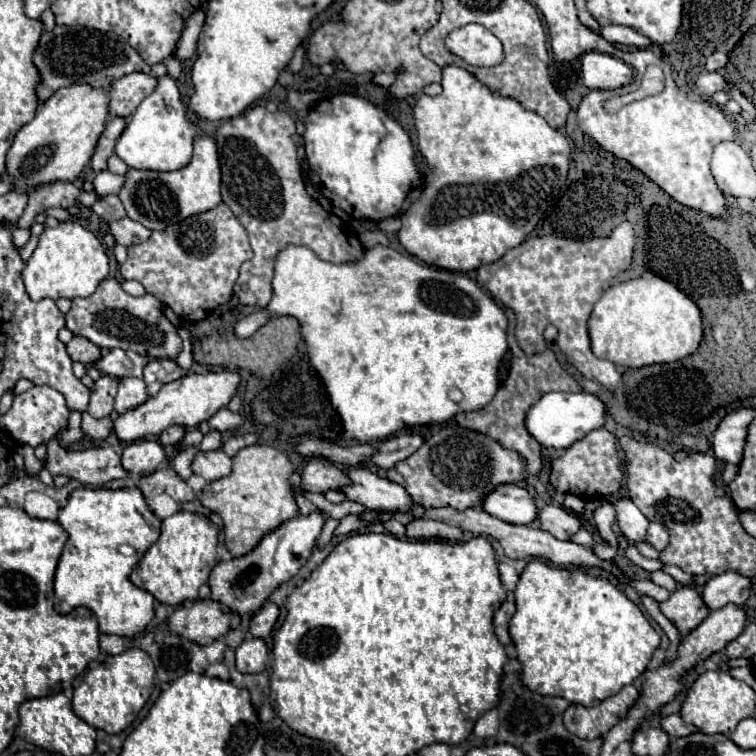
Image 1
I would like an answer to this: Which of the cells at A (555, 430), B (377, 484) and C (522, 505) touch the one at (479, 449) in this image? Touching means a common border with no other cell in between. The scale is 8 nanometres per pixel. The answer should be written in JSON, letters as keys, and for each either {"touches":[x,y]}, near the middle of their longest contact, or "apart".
{"A":"apart","B":{"touches":[395,483]},"C":{"touches":[491,490]}}

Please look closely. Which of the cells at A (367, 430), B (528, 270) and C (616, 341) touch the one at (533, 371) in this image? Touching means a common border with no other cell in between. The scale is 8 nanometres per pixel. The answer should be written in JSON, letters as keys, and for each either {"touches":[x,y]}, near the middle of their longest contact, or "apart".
{"A":{"touches":[478,409]},"B":{"touches":[522,349]},"C":"apart"}

